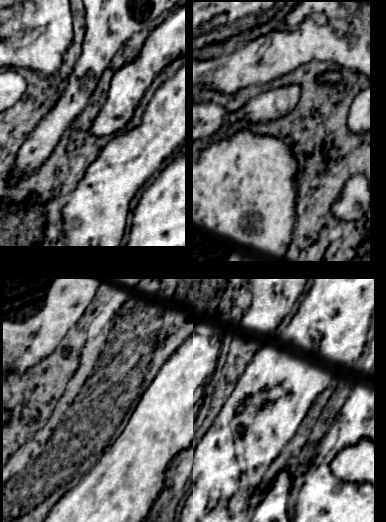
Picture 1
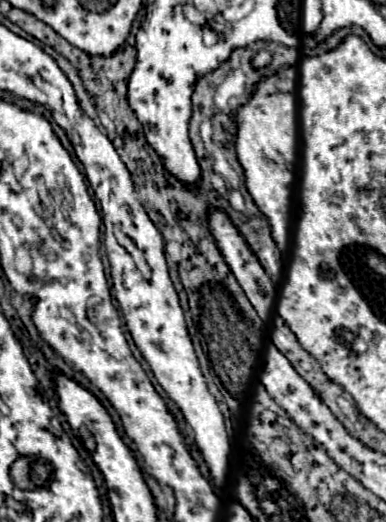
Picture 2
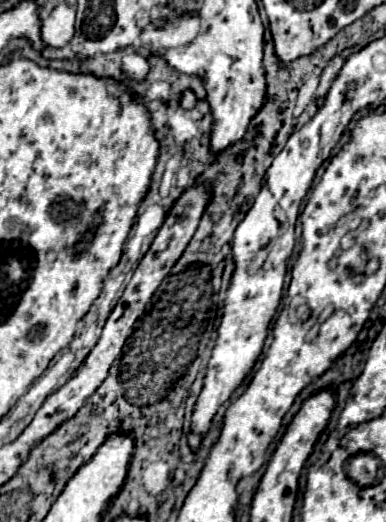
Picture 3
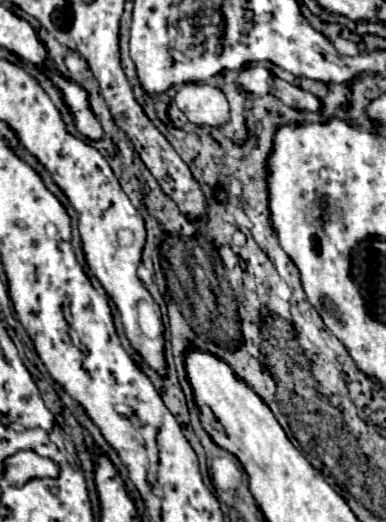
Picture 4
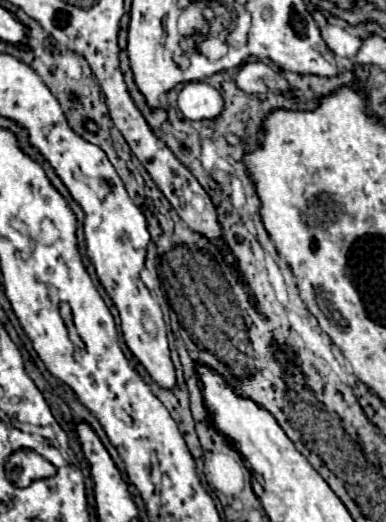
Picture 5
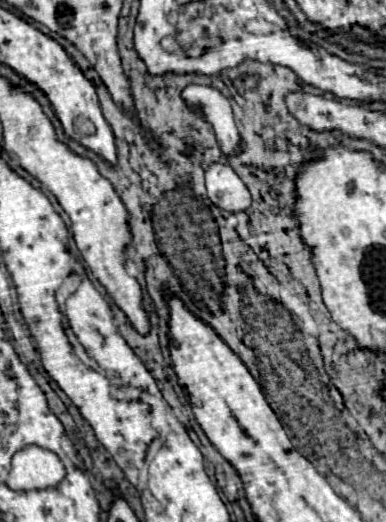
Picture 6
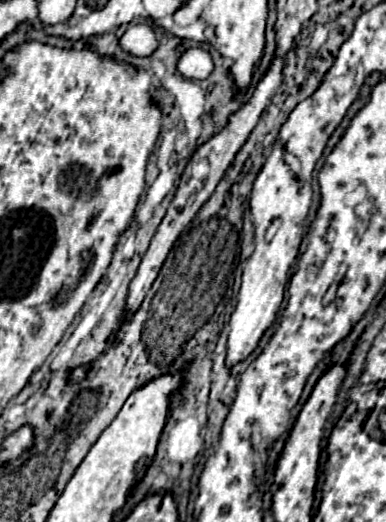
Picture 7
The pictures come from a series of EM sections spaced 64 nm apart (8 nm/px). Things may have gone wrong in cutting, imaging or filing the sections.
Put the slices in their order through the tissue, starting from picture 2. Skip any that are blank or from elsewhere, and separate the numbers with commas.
2, 3, 7, 5, 4, 1, 6

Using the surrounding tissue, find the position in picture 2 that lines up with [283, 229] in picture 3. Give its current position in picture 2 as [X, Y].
[114, 231]

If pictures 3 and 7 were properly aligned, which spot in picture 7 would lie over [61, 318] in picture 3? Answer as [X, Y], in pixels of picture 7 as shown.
[79, 288]

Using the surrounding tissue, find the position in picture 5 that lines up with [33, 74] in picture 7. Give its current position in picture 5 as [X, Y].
[361, 102]

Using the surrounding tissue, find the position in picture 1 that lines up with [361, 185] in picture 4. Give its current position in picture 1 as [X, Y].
[215, 192]

